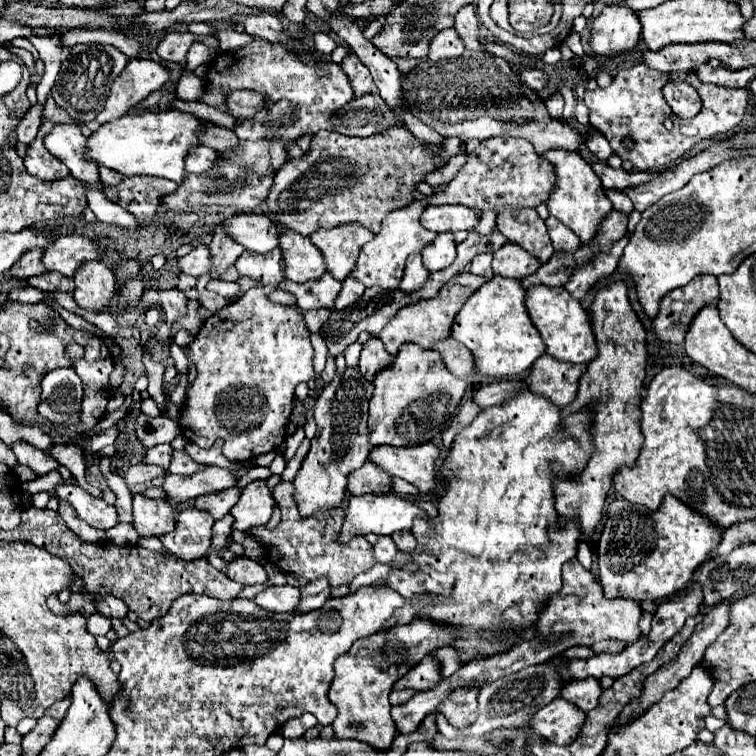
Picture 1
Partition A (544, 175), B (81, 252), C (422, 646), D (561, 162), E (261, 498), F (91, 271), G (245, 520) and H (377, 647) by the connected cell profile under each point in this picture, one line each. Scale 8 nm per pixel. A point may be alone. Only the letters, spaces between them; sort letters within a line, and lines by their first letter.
A
B
C H
D
E G
F

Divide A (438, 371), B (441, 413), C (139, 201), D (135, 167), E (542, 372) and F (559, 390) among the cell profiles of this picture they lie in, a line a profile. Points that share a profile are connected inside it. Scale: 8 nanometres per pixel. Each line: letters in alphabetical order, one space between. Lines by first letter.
A B
C
D
E F

